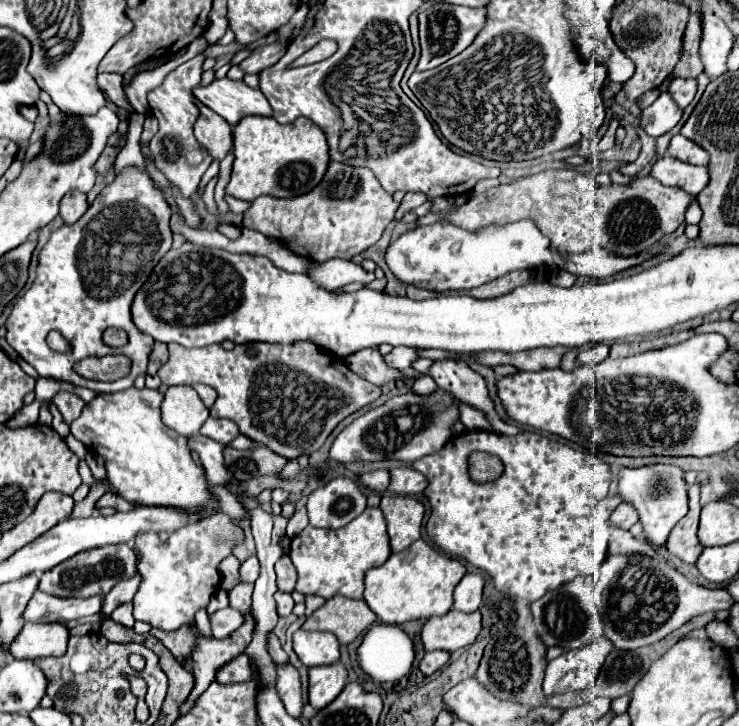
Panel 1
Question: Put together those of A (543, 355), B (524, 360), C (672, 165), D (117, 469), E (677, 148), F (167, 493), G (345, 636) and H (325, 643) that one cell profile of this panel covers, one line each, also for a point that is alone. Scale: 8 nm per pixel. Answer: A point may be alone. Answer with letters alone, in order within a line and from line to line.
A B
C
D F
E
G
H

